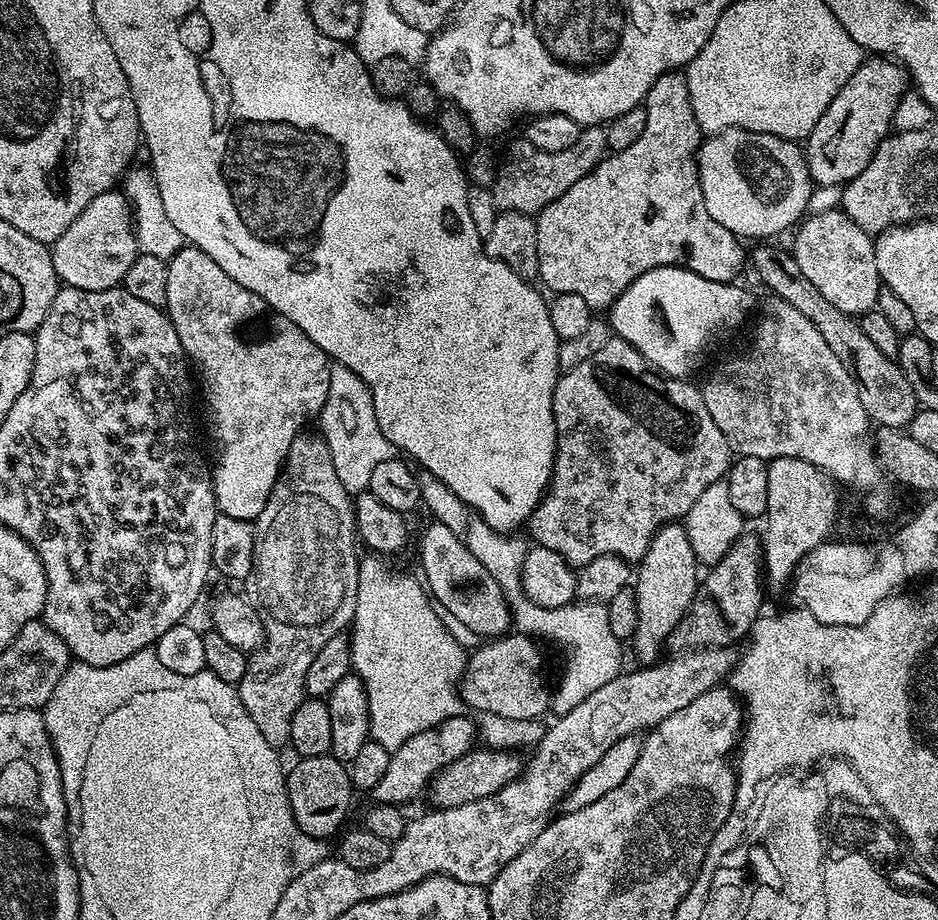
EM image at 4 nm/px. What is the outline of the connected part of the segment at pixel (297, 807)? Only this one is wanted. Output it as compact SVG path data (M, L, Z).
M329 754L301 756L295 762L297 764L292 769L289 767L286 772L289 804L294 822L305 836L327 841L328 836L335 837L345 827L344 819L352 808L354 789L345 761L340 761L336 754Z

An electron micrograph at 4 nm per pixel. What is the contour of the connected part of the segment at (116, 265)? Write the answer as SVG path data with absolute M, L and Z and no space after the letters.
M123 191L98 194L50 248L52 265L61 285L78 290L106 290L121 283L136 260L136 232L132 229L132 209Z

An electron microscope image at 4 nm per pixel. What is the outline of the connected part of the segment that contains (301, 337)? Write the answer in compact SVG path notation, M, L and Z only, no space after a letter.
M185 246L179 248L172 255L171 260L167 261L167 267L164 308L168 320L178 334L178 342L182 342L182 350L185 356L194 365L195 371L196 368L200 371L198 384L199 387L200 384L204 387L204 404L208 407L208 428L212 431L213 438L216 439L216 468L214 464L211 473L217 513L228 515L230 518L255 521L256 517L262 514L262 510L270 498L270 490L284 466L284 459L290 450L290 442L294 442L294 438L305 431L307 424L304 423L307 420L315 421L320 415L322 406L326 402L326 394L330 394L332 364L328 355L318 346L314 346L314 342L310 342L310 338L306 338L306 334L302 334L302 330L298 330L298 326L294 326L294 322L290 322L290 318L278 314L278 310L274 310L266 301L258 298L258 294L238 286L238 282L234 282L234 278L230 278L230 274L226 274L222 270L222 266L218 266L218 262L214 262L214 258L210 258L210 254L202 254L202 250Z

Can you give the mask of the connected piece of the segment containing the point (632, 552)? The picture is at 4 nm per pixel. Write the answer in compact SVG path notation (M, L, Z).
M609 338L608 341L596 353L592 353L590 358L579 362L578 366L565 371L557 380L554 386L554 398L552 399L552 409L554 410L554 422L556 423L556 457L552 467L552 479L548 482L548 491L544 493L543 498L538 502L538 506L532 512L530 529L532 528L531 539L536 544L546 546L558 554L570 565L579 566L586 562L594 562L594 558L602 558L602 554L614 554L622 557L629 562L638 562L646 554L650 542L654 538L656 531L669 522L679 521L688 515L690 506L698 502L698 497L706 491L706 486L714 482L725 479L730 463L730 453L726 438L722 438L722 430L718 430L716 417L709 401L705 399L702 402L692 402L692 412L678 406L666 388L654 386L646 380L644 371L650 367L647 360L642 362L642 372L632 372L614 364L608 364L606 360L610 356L606 354L618 354L618 358L644 358L644 356L635 349L628 341L619 338Z

